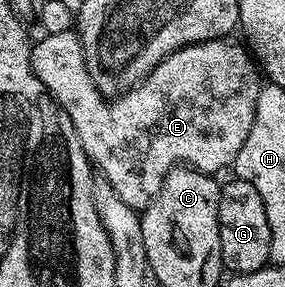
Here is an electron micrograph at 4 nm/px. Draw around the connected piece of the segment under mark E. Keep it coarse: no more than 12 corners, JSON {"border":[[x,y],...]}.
{"border":[[74,29],[31,67],[87,161],[136,212],[174,166],[228,169],[260,71],[182,46],[110,98]]}

